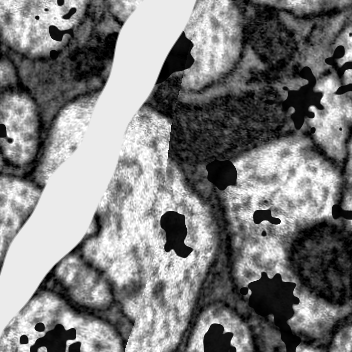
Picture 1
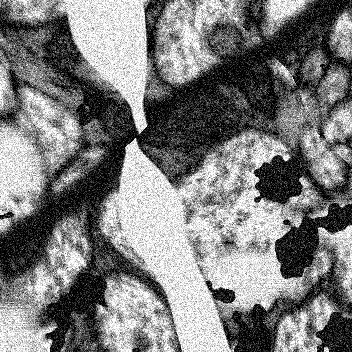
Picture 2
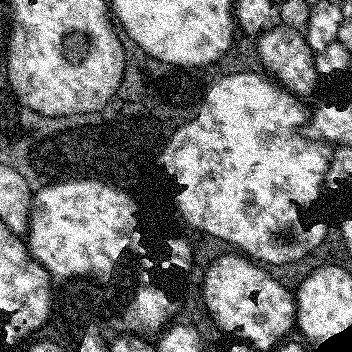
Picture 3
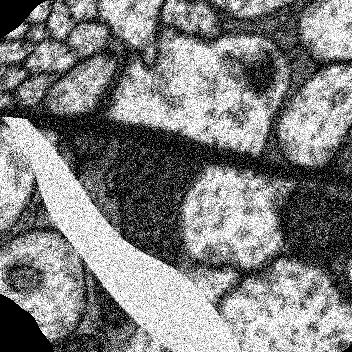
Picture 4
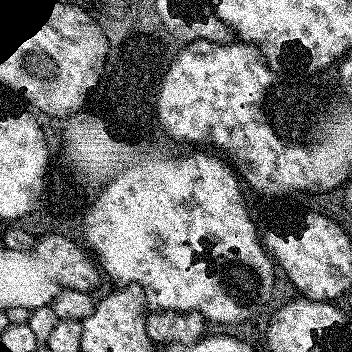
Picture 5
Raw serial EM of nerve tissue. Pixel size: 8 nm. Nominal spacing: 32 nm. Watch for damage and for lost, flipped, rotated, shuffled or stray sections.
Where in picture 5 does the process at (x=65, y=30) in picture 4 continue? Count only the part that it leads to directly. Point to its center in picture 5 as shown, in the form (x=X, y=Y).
(x=43, y=321)

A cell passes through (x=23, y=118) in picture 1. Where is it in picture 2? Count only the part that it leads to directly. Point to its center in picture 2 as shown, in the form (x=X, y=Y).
(x=322, y=155)

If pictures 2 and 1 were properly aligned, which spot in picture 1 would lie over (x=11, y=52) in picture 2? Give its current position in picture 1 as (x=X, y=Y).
(x=328, y=41)

